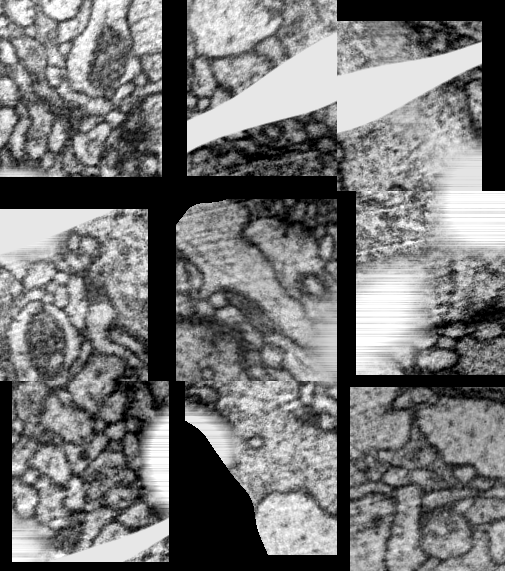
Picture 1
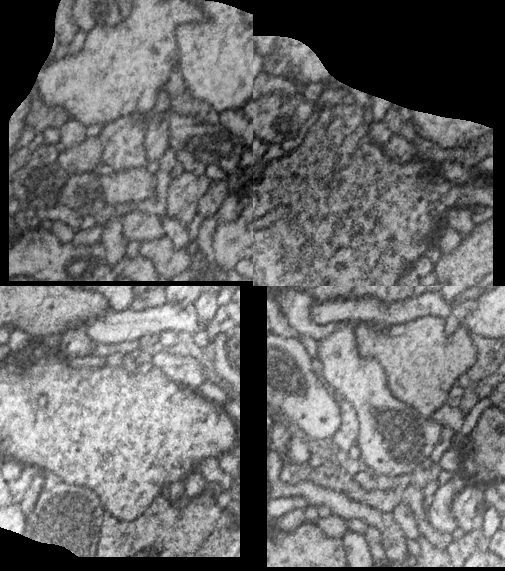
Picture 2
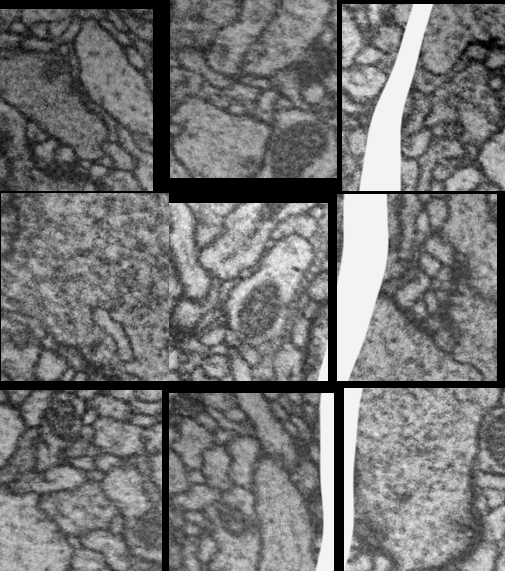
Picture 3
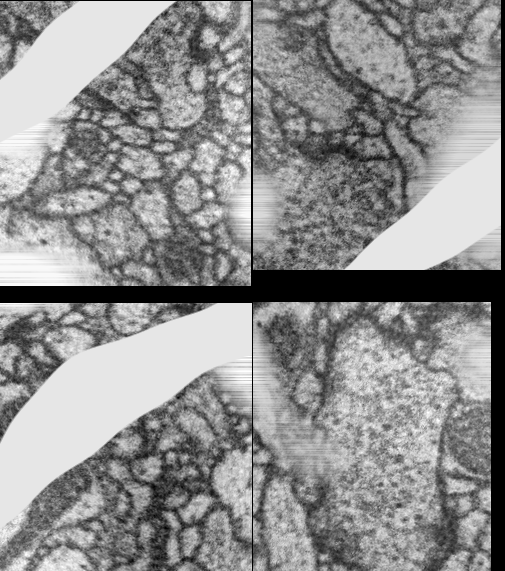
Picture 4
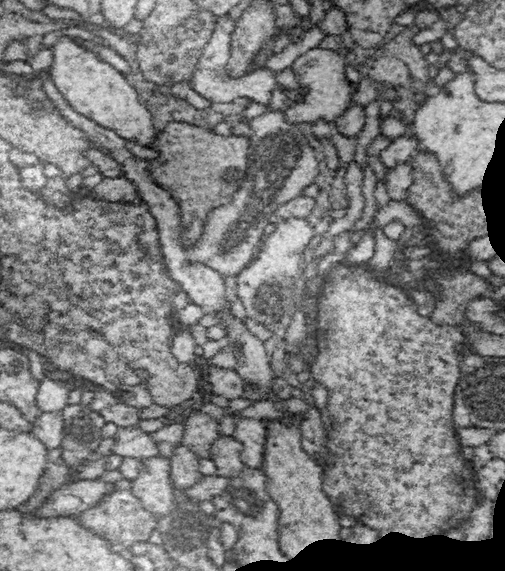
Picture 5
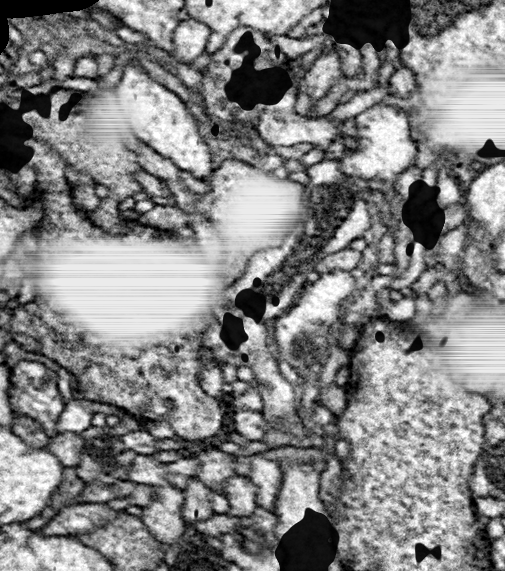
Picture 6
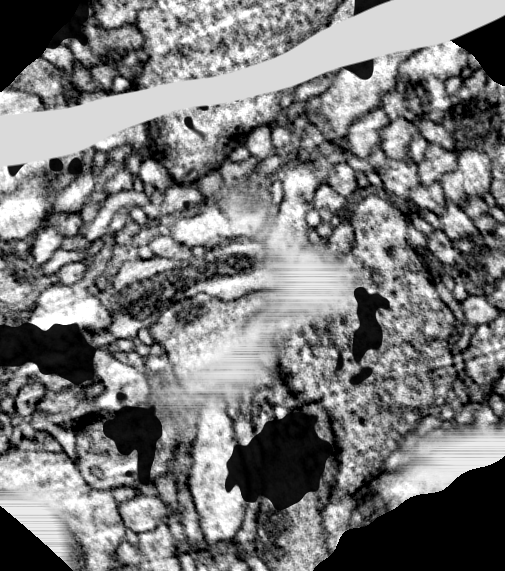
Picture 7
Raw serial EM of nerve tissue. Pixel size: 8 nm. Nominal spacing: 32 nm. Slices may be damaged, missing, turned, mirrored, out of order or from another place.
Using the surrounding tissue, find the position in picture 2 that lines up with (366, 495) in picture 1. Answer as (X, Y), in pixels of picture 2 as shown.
(478, 419)

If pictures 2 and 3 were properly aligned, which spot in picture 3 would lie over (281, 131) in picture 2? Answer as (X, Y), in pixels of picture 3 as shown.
(29, 340)

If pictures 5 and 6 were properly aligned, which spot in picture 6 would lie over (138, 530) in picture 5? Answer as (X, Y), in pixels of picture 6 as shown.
(145, 559)

